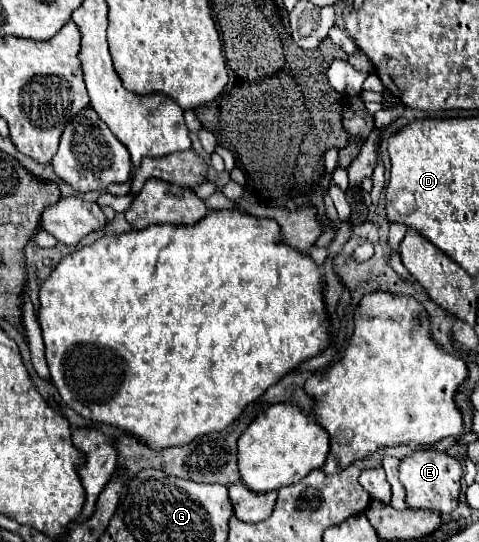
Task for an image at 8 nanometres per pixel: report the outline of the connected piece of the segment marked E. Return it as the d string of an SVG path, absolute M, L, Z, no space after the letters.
M435 448L415 450L411 456L403 458L399 464L401 484L407 490L407 506L423 508L441 514L449 514L457 508L459 502L459 482L461 482L461 464L451 458L447 452L439 452Z

